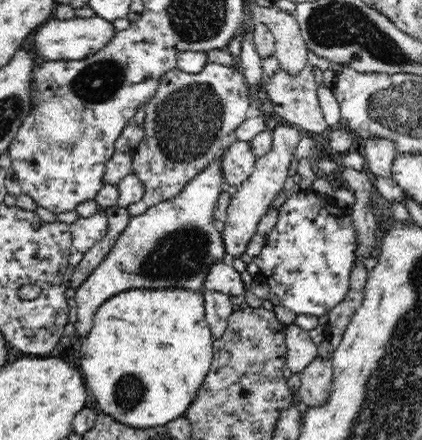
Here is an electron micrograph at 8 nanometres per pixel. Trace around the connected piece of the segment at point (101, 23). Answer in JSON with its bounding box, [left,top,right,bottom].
[29,17,114,61]

